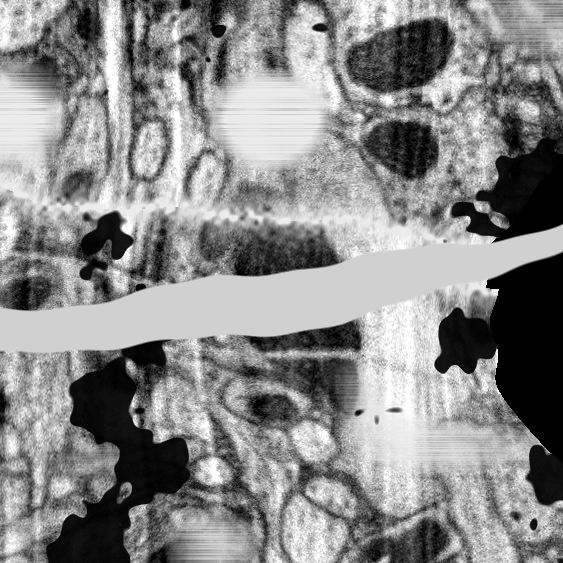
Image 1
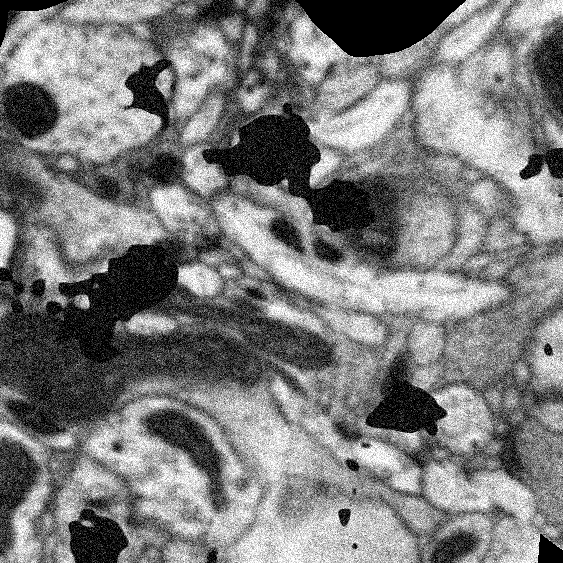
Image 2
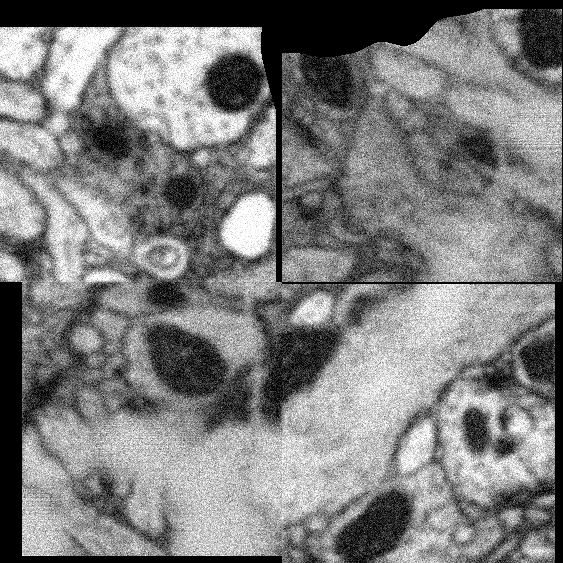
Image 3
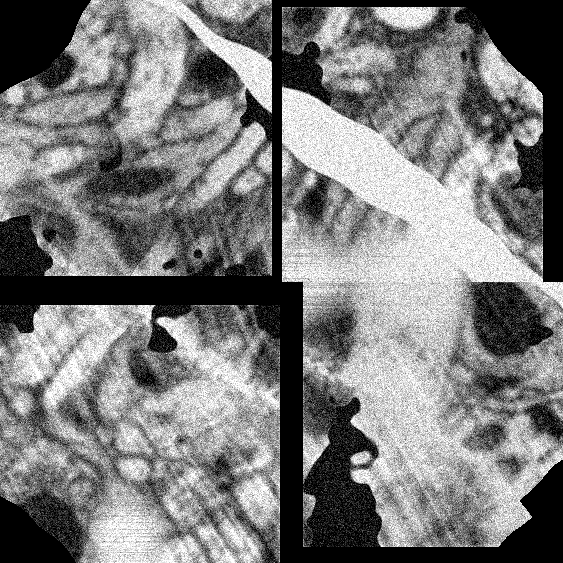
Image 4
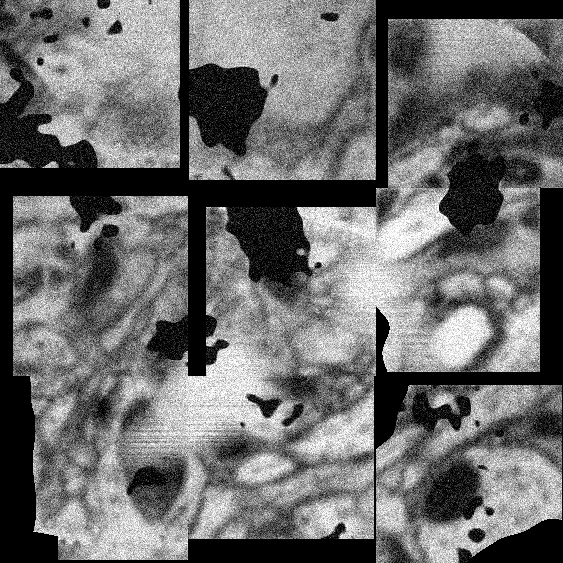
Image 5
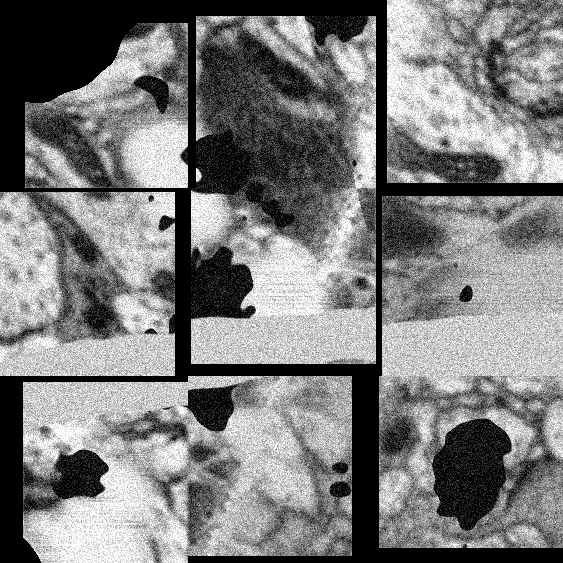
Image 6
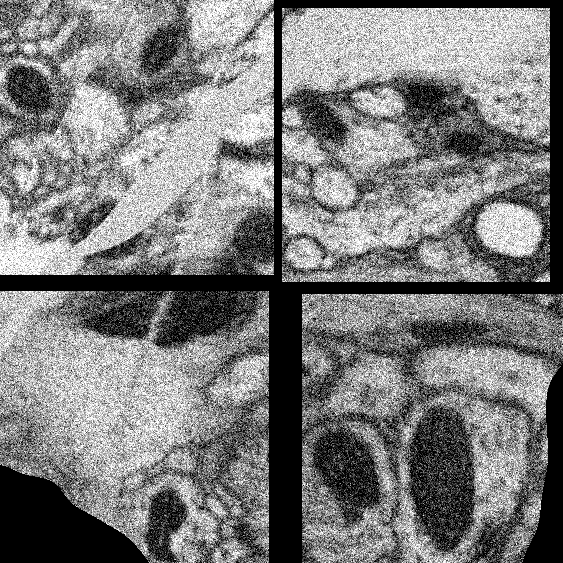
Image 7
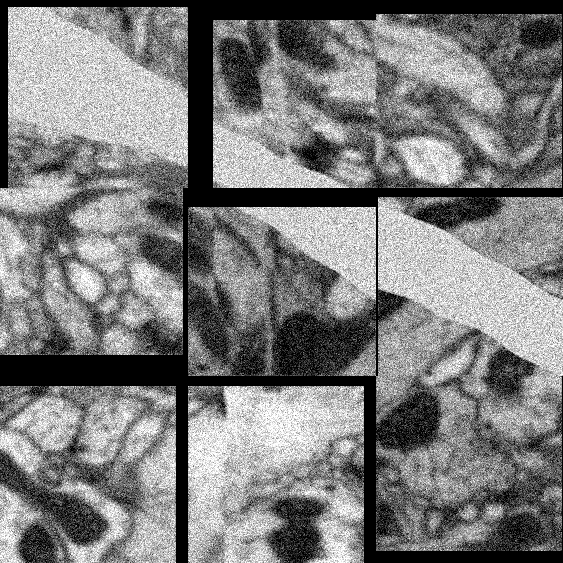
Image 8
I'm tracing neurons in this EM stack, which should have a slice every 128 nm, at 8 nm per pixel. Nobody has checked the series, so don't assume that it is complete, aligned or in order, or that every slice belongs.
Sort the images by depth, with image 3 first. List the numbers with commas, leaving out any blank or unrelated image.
3, 8, 4, 1, 7, 5, 2, 6

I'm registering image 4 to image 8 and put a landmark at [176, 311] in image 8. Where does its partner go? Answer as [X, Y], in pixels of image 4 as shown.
[200, 459]

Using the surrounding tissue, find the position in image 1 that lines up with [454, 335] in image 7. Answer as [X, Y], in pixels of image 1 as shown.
[281, 60]

